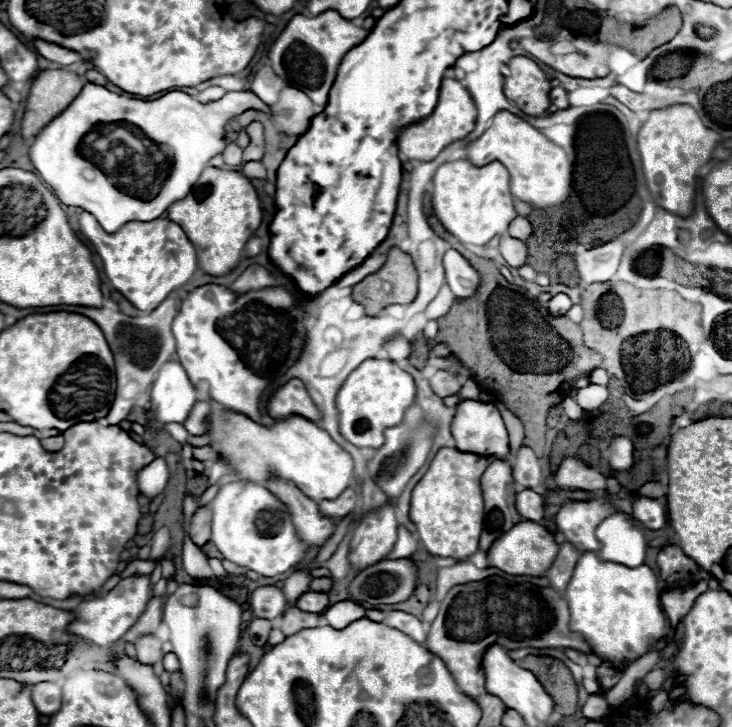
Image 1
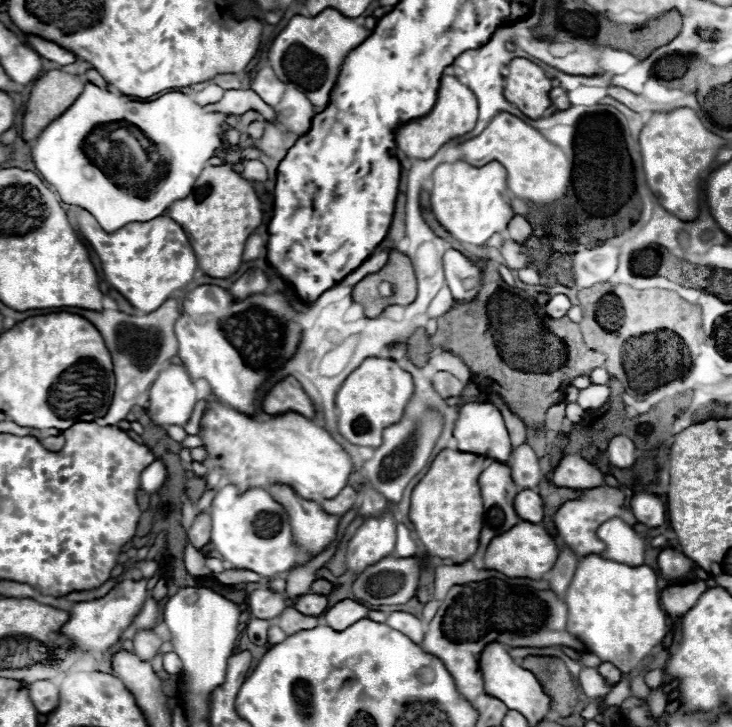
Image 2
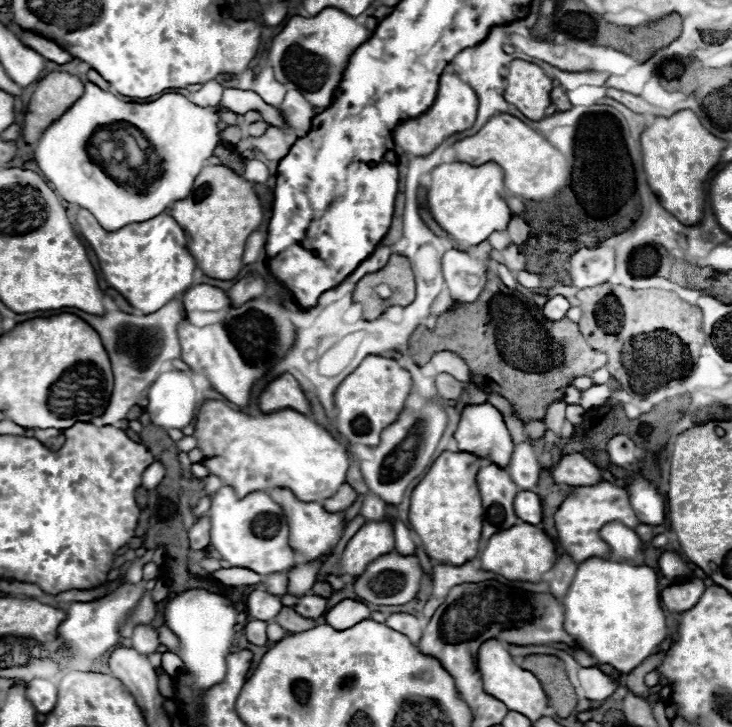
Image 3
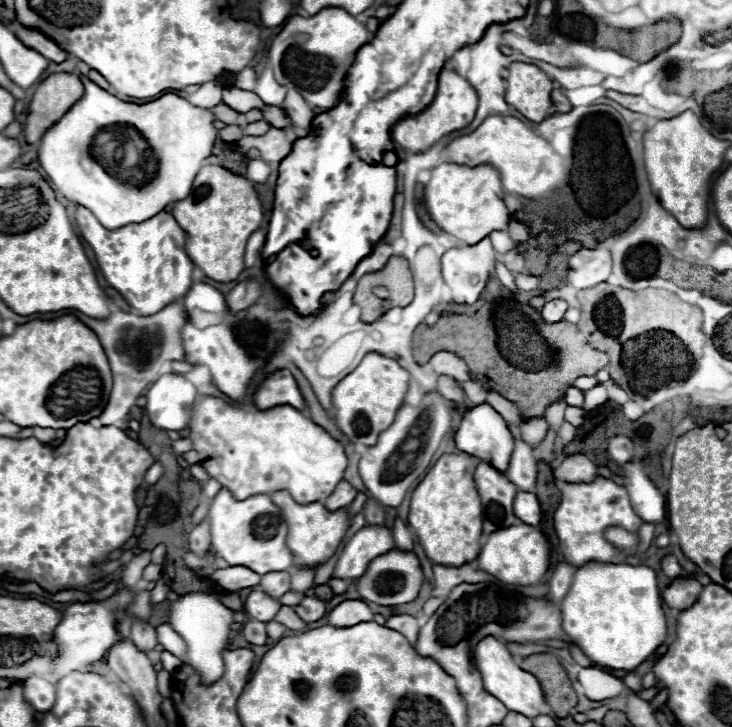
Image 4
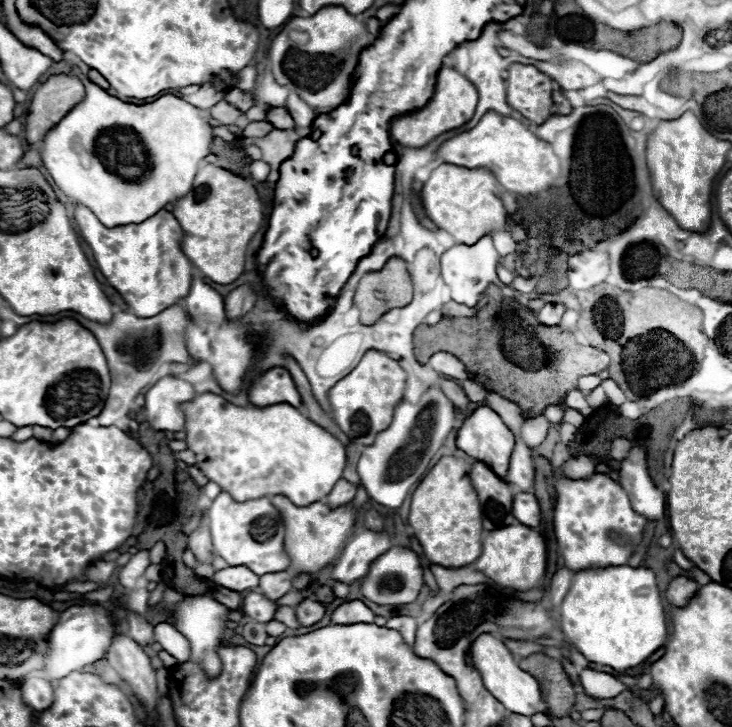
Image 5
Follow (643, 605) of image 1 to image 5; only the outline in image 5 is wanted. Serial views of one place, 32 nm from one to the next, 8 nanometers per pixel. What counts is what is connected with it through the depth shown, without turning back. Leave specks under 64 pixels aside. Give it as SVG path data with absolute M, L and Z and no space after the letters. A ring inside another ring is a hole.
M610 566L604 570L586 570L578 572L572 580L570 592L566 594L562 606L562 632L566 642L572 644L588 662L610 666L612 670L634 668L660 650L666 642L666 614L662 608L660 592L656 586L654 572L648 568L632 568L632 566Z

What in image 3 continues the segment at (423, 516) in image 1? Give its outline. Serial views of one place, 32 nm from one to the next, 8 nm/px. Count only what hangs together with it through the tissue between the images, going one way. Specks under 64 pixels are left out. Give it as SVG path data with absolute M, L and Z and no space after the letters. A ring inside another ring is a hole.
M442 452L414 488L408 520L420 536L428 558L462 566L478 554L484 508L476 486L476 472L484 464L486 460L468 452Z

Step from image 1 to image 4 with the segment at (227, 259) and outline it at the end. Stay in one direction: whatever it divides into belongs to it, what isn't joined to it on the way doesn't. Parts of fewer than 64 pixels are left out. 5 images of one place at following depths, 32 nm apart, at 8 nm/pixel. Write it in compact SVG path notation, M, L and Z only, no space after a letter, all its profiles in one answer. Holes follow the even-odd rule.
M202 166L198 176L194 178L194 186L192 192L184 198L174 202L172 208L172 216L176 218L176 222L180 224L180 228L186 232L186 254L190 256L190 260L212 280L216 282L232 282L240 276L240 272L244 270L244 252L246 252L246 242L250 238L252 232L256 232L260 228L262 222L262 202L252 186L250 180L232 174L230 170L222 168L222 166Z

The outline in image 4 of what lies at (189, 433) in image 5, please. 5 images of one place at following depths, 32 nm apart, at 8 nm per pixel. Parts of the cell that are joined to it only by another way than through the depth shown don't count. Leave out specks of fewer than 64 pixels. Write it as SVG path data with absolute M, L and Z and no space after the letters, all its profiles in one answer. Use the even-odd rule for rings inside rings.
M202 396L190 408L188 430L192 450L196 450L200 456L198 464L206 470L210 478L218 480L224 488L230 488L236 500L286 490L298 504L322 502L334 492L336 484L344 478L344 470L348 466L344 446L336 438L332 438L322 426L318 426L316 422L312 422L302 412L290 406L278 406L268 410L244 410L230 406L222 398Z

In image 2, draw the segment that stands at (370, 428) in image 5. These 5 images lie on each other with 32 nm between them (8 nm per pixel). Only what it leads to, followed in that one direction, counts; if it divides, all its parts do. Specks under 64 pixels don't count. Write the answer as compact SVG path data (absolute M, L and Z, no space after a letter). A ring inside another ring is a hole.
M366 358L338 388L336 392L336 412L338 412L338 432L358 446L380 446L382 430L396 424L414 392L412 376L402 370L394 360L388 358Z

